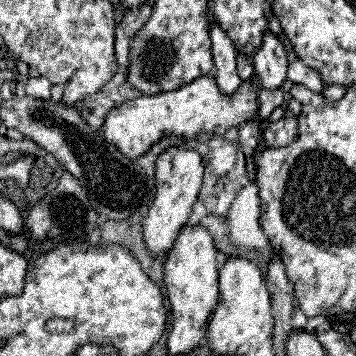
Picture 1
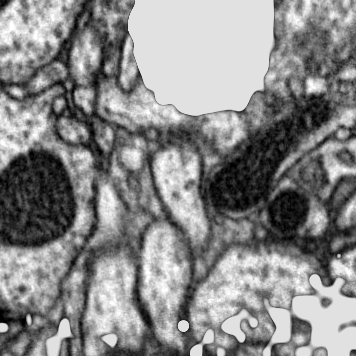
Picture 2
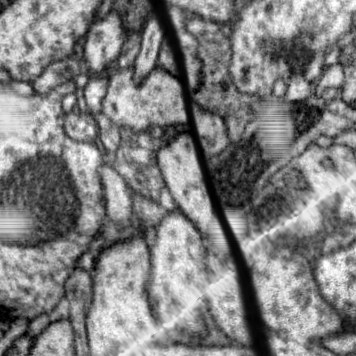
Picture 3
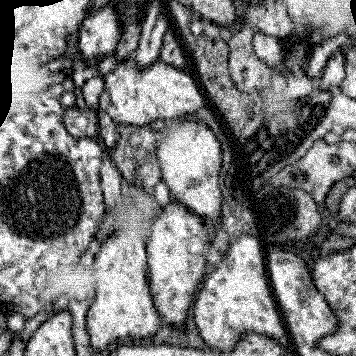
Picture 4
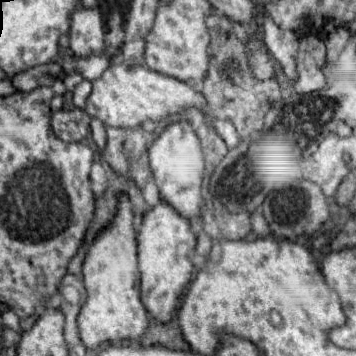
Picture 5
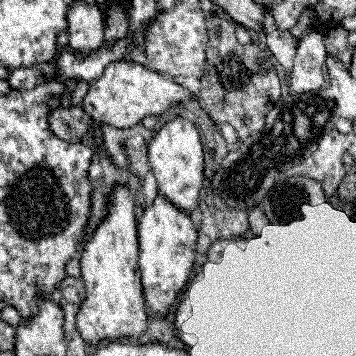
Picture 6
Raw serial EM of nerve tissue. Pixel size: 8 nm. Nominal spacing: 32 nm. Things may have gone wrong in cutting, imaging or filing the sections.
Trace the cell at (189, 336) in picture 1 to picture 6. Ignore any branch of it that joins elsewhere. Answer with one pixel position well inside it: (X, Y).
(168, 239)

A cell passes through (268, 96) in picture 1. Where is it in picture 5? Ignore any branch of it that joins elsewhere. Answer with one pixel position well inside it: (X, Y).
(82, 90)

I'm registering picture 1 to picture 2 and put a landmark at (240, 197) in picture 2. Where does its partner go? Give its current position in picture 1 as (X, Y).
(115, 197)

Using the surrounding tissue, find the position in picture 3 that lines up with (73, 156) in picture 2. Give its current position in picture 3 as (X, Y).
(80, 155)

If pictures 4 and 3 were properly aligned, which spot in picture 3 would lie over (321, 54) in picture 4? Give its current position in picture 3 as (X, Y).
(322, 54)

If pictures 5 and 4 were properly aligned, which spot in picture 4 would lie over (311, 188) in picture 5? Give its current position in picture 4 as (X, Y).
(300, 193)

